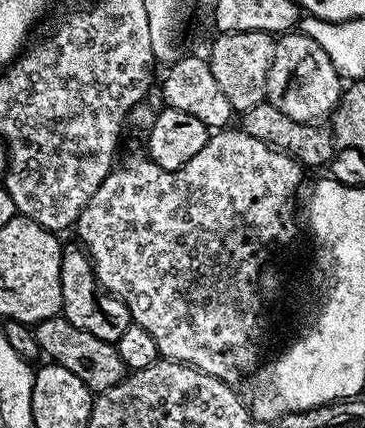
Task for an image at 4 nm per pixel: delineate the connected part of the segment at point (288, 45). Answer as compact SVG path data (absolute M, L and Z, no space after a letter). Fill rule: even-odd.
M290 31L280 34L276 38L277 46L275 55L271 59L271 71L267 71L267 91L265 96L268 104L274 105L283 115L287 115L292 121L304 121L306 123L320 122L320 117L328 118L341 102L343 92L343 79L335 71L327 51L315 43L315 39L309 37L305 31Z

